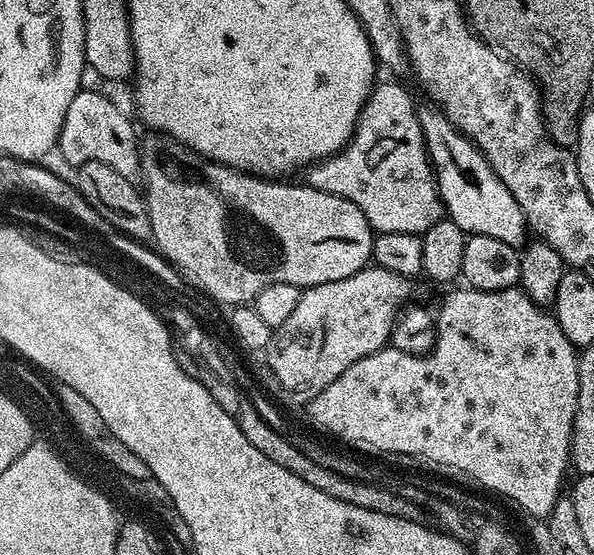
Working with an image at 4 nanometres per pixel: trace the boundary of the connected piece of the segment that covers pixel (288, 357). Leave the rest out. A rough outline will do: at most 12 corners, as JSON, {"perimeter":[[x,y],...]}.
{"perimeter":[[365,267],[307,286],[266,350],[314,400],[389,344],[412,285]]}

